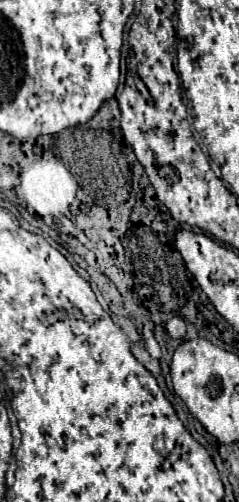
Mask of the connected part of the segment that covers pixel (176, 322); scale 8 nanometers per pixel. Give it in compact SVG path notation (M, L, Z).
M172 317L172 319L166 323L166 331L170 333L170 337L182 339L182 337L186 335L186 323L184 323L180 317Z

